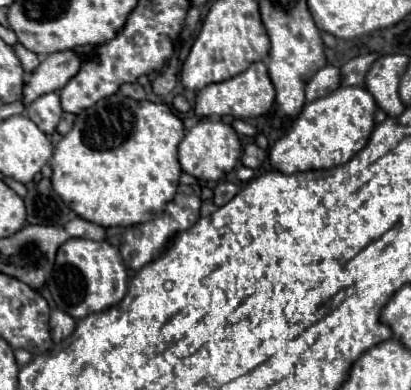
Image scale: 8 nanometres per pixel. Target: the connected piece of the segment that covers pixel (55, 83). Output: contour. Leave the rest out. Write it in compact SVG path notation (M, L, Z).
M75 50L43 56L39 68L31 76L27 76L27 82L23 88L25 106L29 106L33 100L37 100L43 94L61 90L79 72L83 62L85 58L79 58Z

